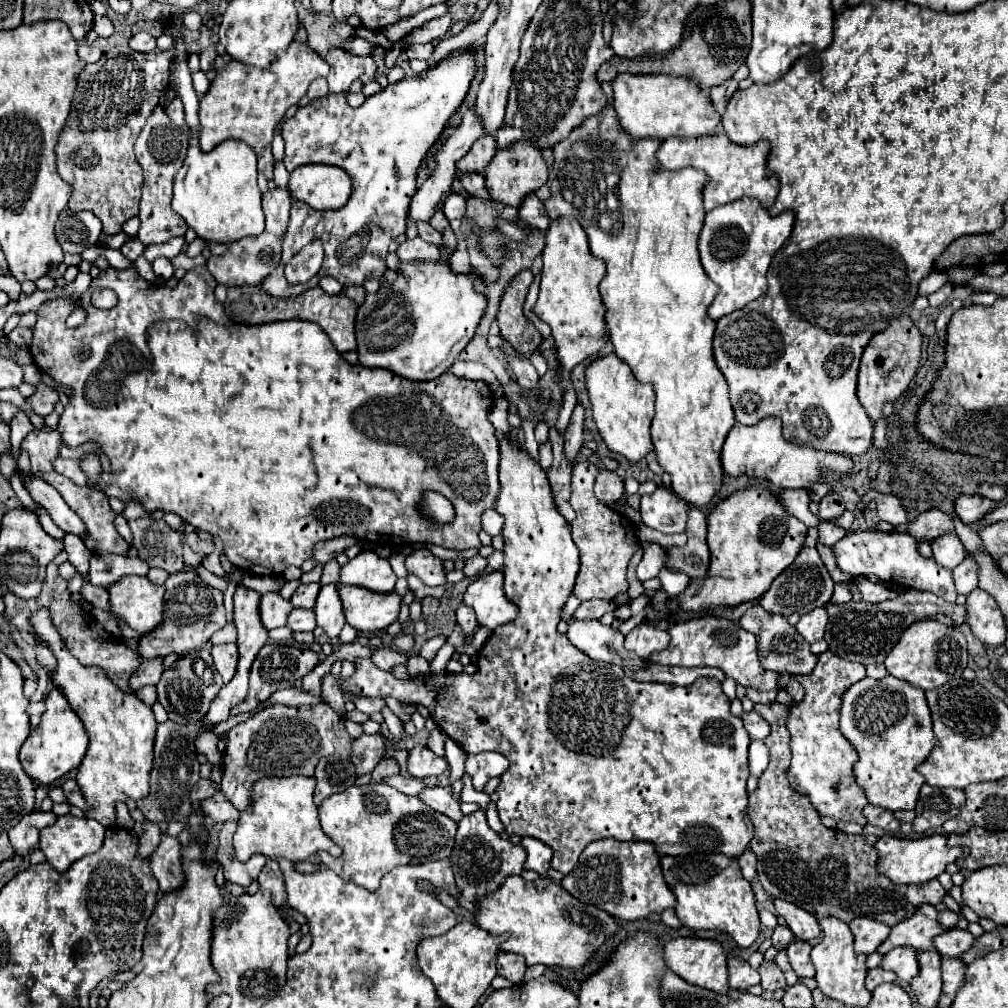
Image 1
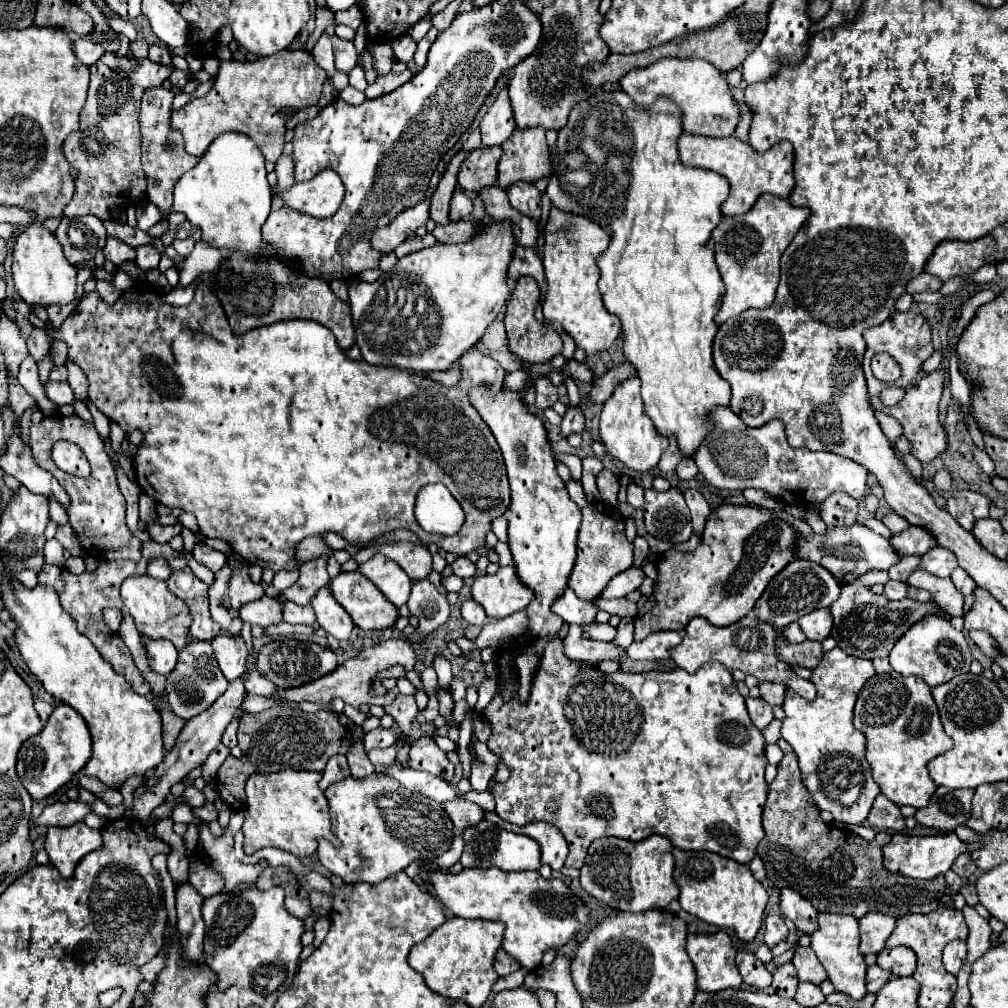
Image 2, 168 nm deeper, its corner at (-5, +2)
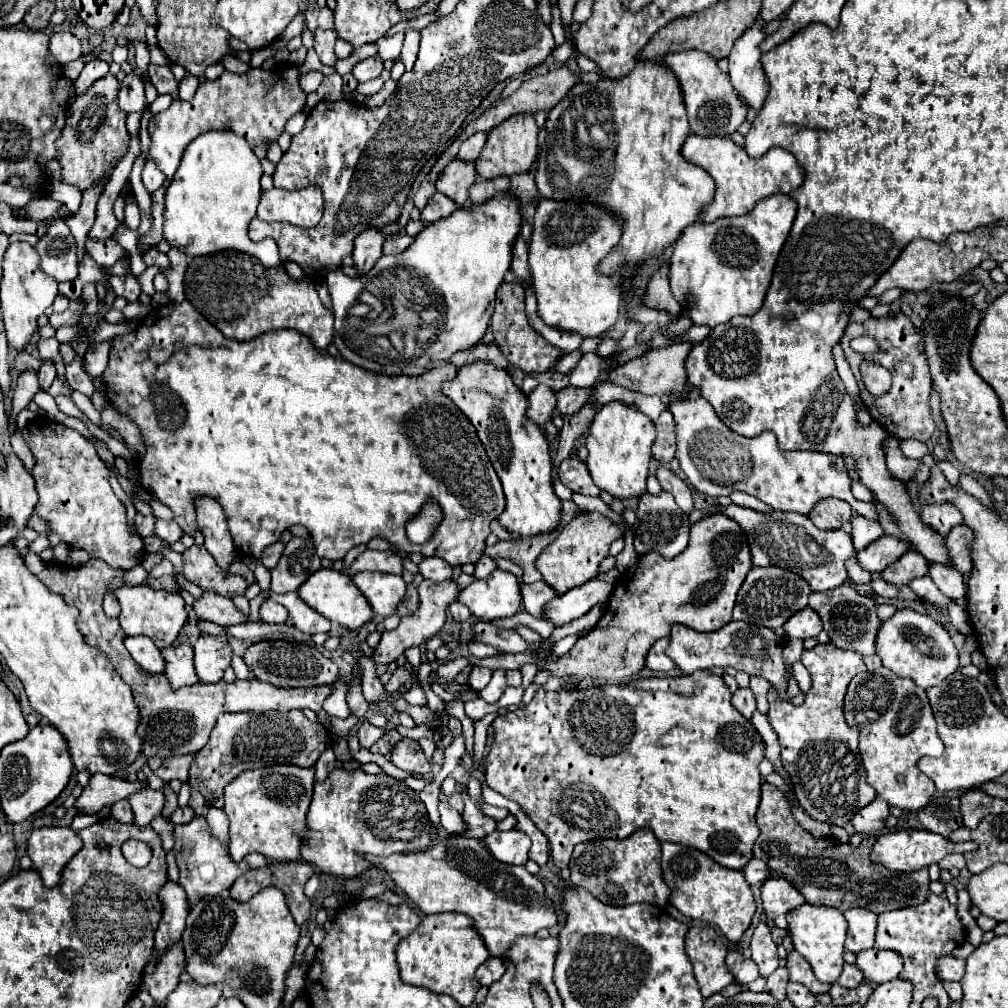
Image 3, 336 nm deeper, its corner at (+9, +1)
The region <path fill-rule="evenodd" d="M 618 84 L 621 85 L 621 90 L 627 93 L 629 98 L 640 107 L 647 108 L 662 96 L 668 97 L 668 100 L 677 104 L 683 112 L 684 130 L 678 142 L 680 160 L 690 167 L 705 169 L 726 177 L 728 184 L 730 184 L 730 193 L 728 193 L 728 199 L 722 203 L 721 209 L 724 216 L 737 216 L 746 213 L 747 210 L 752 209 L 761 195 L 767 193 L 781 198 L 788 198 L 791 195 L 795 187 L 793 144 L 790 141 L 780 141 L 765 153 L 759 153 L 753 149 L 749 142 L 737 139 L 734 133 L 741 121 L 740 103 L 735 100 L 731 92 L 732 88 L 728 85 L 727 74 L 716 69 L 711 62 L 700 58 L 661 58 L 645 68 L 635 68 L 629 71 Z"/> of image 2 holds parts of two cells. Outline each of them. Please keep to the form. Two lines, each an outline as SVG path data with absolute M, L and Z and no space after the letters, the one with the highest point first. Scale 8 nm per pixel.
M661 58L645 68L635 68L618 82L629 98L647 108L659 97L668 97L683 112L684 133L722 138L734 135L741 121L742 109L728 85L727 74L700 58Z
M683 133L678 142L680 160L685 165L719 173L728 180L730 193L722 203L724 216L737 216L752 209L761 195L770 193L776 197L788 198L795 187L795 153L790 141L780 141L765 153L759 153L751 144L730 137L713 138L704 135Z

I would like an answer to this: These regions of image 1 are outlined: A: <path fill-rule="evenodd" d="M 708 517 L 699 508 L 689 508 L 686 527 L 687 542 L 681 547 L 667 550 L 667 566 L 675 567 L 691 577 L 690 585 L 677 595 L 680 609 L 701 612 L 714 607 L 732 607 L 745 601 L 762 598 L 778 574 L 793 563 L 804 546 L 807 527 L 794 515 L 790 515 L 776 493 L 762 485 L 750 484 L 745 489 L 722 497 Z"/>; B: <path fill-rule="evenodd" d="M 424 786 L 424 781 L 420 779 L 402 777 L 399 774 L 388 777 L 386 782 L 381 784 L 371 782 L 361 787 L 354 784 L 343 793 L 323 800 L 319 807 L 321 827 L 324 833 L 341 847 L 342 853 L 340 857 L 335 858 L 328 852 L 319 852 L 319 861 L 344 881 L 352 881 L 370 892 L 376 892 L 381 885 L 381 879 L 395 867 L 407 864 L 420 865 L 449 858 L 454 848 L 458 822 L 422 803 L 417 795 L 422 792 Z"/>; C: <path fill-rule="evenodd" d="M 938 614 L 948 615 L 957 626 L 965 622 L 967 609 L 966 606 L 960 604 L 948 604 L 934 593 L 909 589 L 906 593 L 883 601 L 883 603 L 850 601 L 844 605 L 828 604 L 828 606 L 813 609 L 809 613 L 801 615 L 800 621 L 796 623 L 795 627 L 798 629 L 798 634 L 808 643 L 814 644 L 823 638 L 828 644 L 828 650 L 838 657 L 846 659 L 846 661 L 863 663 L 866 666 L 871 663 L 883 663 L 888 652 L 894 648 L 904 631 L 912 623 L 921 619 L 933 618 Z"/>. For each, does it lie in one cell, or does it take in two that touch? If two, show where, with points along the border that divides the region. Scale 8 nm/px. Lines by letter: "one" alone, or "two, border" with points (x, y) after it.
A: two, border (707, 517), (706, 542), (710, 553), (709, 564), (703, 576), (691, 579)
B: two, border (384, 783), (394, 786), (405, 794), (416, 796)
C: two, border (825, 607), (828, 620), (824, 627), (823, 637)

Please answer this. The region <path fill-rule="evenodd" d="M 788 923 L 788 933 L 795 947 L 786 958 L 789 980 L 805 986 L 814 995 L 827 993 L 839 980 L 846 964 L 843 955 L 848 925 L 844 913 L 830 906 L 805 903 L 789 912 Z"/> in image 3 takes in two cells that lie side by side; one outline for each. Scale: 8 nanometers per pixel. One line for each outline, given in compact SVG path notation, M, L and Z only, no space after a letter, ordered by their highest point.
M805 903L789 912L788 923L788 933L791 935L795 951L809 962L818 982L826 985L836 984L846 964L843 955L848 925L844 913L830 906Z
M795 950L787 954L786 962L788 977L791 982L805 986L814 995L827 993L830 990L831 985L818 982L813 969L810 969L809 962L806 962L805 958L802 958Z

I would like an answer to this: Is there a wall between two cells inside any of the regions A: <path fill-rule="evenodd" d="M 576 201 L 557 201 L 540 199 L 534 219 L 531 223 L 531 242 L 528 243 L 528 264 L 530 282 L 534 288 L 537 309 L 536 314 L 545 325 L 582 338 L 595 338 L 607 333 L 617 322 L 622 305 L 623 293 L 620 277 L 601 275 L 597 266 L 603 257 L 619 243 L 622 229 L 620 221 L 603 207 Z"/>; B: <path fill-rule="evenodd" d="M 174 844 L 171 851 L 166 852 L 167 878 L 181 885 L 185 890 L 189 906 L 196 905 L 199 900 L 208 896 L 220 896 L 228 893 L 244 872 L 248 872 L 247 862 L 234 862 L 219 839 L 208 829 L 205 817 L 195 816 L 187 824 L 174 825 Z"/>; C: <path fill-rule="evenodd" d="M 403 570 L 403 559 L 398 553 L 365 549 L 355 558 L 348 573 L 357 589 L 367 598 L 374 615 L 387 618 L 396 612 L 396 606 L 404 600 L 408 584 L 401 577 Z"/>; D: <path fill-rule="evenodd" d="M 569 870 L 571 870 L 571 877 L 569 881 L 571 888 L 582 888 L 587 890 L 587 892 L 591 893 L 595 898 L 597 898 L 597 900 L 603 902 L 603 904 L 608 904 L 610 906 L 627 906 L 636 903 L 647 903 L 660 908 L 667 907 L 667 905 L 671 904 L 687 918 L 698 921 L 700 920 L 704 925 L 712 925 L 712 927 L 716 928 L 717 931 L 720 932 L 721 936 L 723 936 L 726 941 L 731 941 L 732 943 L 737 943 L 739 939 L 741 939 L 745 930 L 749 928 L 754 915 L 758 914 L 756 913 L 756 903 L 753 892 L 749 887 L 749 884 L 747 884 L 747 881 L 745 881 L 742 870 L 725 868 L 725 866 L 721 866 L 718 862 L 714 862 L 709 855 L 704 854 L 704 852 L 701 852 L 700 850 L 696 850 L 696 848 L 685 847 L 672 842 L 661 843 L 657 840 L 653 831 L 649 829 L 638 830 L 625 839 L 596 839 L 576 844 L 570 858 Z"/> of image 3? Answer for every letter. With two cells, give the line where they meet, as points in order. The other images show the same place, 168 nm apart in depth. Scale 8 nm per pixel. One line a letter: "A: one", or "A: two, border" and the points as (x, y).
A: one
B: two, border (172, 848), (176, 860), (175, 863), (178, 867), (178, 882)
C: two, border (400, 575), (377, 570), (360, 570), (352, 577)
D: two, border (662, 843), (660, 845), (661, 877), (669, 888), (667, 900), (669, 903)

